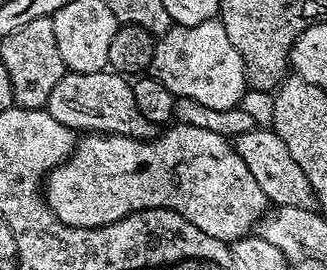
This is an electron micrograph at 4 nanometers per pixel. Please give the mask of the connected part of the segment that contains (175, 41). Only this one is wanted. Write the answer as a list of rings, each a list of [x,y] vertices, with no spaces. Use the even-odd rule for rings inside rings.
[[[215,18],[200,26],[191,28],[171,27],[170,31],[161,33],[154,45],[154,57],[150,62],[149,71],[175,96],[192,98],[204,106],[213,106],[216,110],[237,108],[242,103],[242,96],[248,89],[244,62],[236,51],[236,46],[228,39],[228,30],[224,30],[221,19]]]

